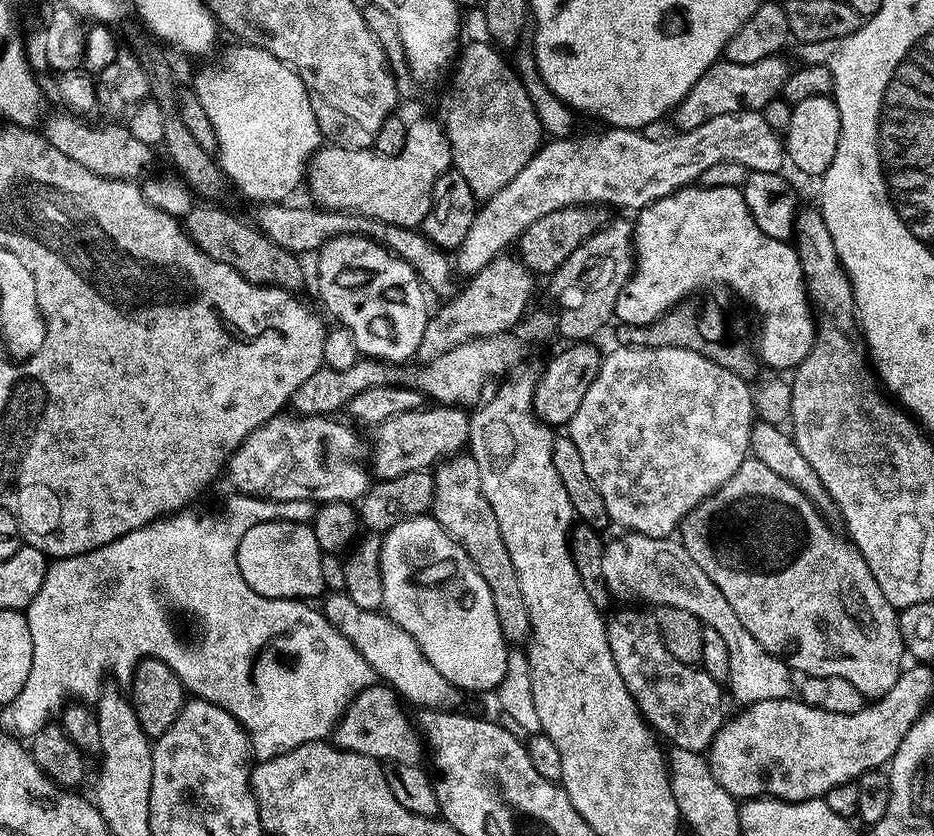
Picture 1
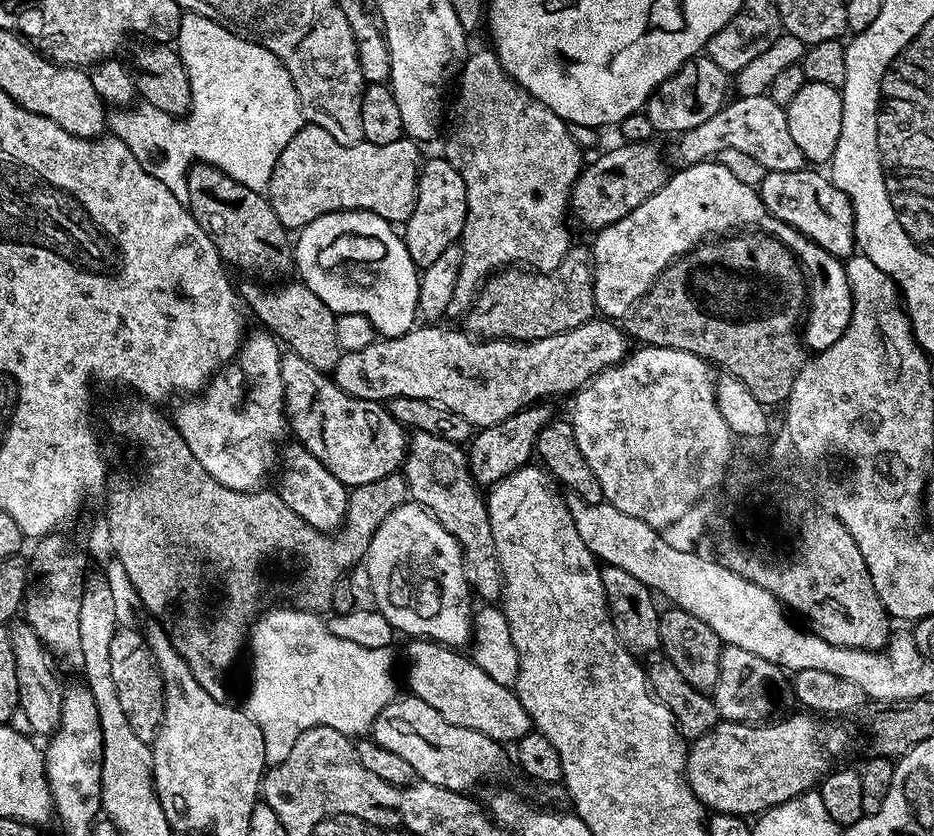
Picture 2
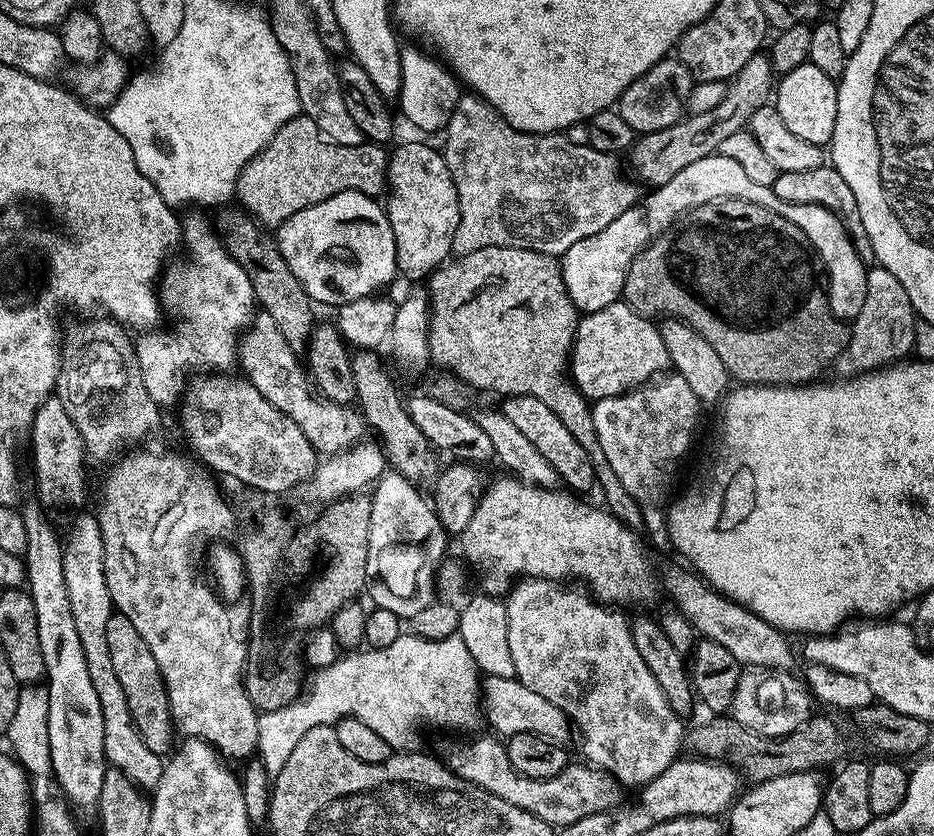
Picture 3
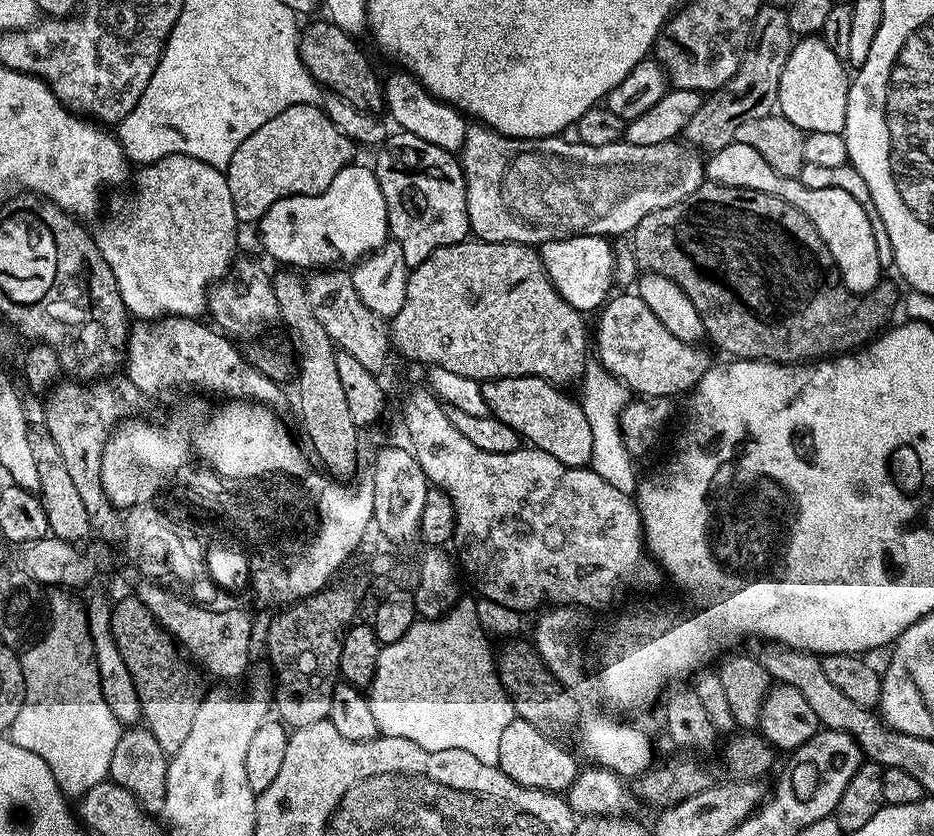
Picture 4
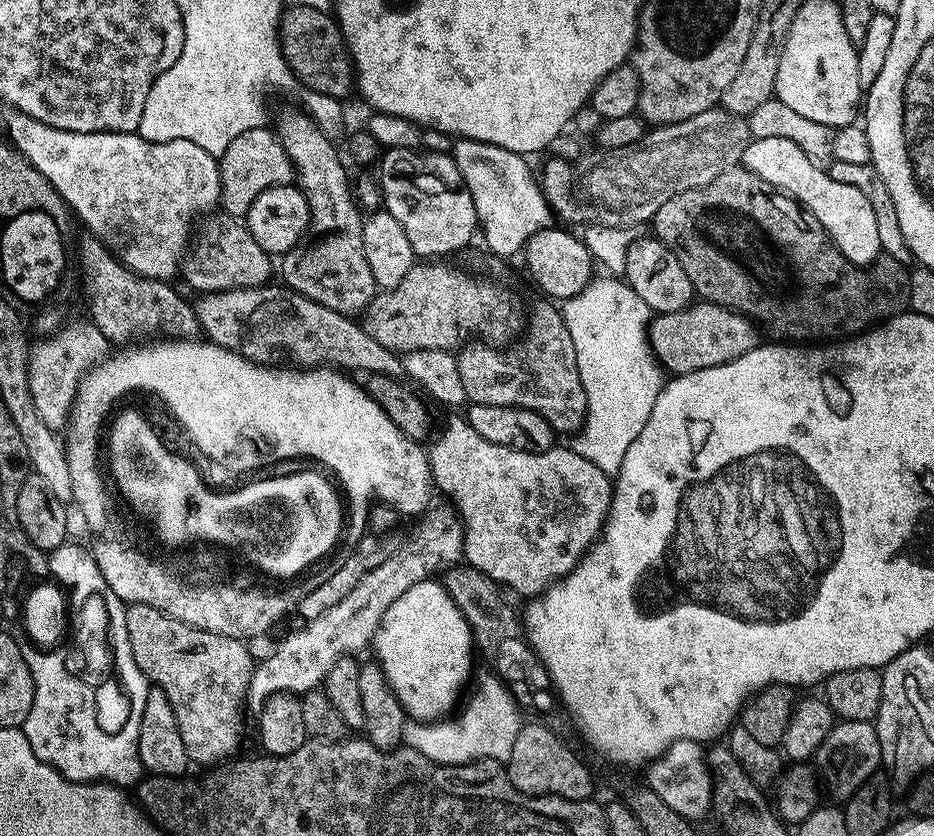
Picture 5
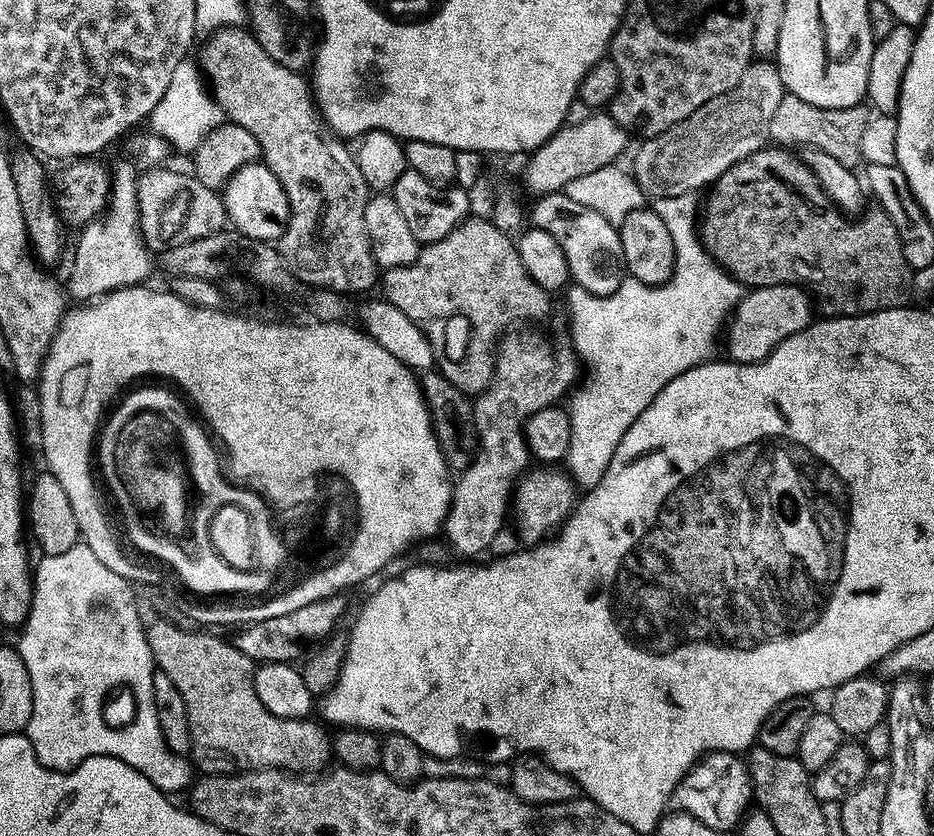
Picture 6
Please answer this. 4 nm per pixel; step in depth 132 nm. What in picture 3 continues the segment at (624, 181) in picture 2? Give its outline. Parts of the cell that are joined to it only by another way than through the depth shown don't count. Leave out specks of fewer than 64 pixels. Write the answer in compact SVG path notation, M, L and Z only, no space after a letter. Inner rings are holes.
M760 54L755 60L746 62L746 66L742 66L739 74L732 77L727 88L728 93L713 108L708 108L697 116L689 115L679 124L666 130L641 135L632 145L630 149L632 164L649 180L649 185L659 186L670 182L670 178L674 178L678 170L686 170L690 162L698 162L698 158L713 155L722 146L725 138L730 138L730 134L743 132L749 127L752 115L769 103L774 92L771 59L767 55Z

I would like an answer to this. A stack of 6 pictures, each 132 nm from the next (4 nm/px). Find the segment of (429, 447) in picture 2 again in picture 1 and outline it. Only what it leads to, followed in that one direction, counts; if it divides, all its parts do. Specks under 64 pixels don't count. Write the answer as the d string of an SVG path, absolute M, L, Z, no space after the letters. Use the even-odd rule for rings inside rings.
M457 454L441 460L432 472L434 480L434 498L430 509L431 516L466 550L470 562L482 574L482 582L490 586L490 598L494 598L494 614L498 614L498 626L509 645L523 645L532 633L530 613L526 611L526 601L522 598L522 585L518 582L518 570L510 562L506 542L502 542L502 530L498 530L498 518L482 494L482 473L478 471L478 462L471 454Z

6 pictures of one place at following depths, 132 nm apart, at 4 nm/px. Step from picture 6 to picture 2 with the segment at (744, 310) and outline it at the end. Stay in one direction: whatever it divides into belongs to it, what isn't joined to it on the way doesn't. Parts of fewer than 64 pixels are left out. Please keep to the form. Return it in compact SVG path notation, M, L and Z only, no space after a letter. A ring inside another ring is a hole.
M593 318L582 326L538 340L486 340L473 338L464 330L455 332L452 328L436 328L440 326L420 327L413 327L404 336L377 338L361 352L344 352L334 369L337 386L346 394L363 400L387 402L396 396L426 398L454 410L454 414L462 414L466 422L482 429L518 414L531 404L552 398L548 396L579 392L584 385L592 383L593 376L614 367L630 352L625 329L607 318Z

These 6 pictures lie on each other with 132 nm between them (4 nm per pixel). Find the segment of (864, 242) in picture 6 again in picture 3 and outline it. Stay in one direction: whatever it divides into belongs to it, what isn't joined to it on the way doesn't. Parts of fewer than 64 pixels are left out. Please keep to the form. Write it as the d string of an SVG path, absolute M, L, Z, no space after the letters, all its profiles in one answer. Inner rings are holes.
M717 200L715 204L703 204L697 208L691 208L667 232L657 236L643 252L638 253L635 262L626 274L622 300L623 303L629 304L635 312L643 316L649 318L660 316L659 318L671 318L689 324L694 331L702 334L702 338L706 338L706 342L710 342L710 346L714 346L714 354L718 354L718 358L722 358L722 362L727 366L729 373L735 379L737 376L740 379L737 381L741 385L804 386L815 381L819 377L816 375L823 368L828 368L831 364L833 367L839 361L840 355L848 347L850 337L849 325L845 321L836 319L832 312L832 307L828 301L829 289L826 287L822 276L822 281L820 281L820 276L816 273L816 264L818 268L814 249L809 244L804 231L794 222L787 220L780 212L763 208L754 202L746 202L745 200Z

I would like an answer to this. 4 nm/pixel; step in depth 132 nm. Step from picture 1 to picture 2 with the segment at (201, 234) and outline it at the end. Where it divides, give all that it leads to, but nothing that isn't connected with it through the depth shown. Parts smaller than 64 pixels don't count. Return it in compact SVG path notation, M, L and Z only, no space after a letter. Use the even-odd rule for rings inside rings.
M293 278L289 284L280 284L277 288L263 288L255 284L255 279L248 279L238 288L238 295L247 311L252 311L281 345L289 344L292 347L289 348L291 355L305 360L309 368L331 373L342 355L336 329L337 313L332 312L330 306L326 306L326 302L322 302L322 298L318 298L318 294L314 294L314 290L310 290L310 286L299 279Z

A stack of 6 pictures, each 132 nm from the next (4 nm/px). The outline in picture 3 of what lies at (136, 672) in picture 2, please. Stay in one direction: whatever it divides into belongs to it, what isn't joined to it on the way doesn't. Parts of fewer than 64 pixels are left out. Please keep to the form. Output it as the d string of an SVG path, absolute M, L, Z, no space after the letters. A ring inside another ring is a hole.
M113 614L106 626L106 646L110 646L110 662L114 662L114 674L118 674L118 682L122 682L122 694L126 694L142 742L146 742L146 747L154 750L154 754L167 757L174 748L174 725L172 713L168 711L168 691L164 689L158 662L154 662L154 654L150 654L150 646L146 646L138 630L134 630L130 618L119 614Z

